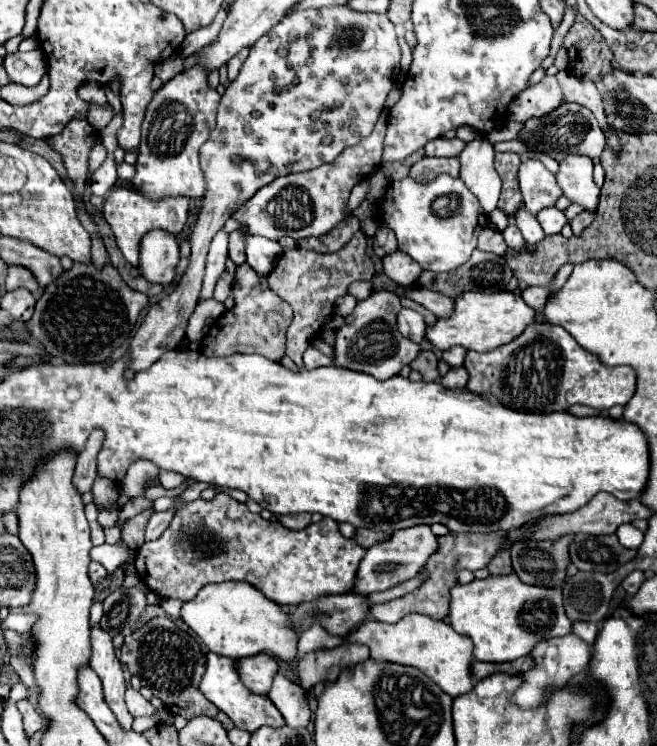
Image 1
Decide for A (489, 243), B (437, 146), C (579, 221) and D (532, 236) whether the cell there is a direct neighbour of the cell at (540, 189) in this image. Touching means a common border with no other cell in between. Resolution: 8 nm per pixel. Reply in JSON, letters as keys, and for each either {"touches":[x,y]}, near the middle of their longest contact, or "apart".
{"A":"apart","B":"apart","C":"apart","D":{"touches":[528,210]}}

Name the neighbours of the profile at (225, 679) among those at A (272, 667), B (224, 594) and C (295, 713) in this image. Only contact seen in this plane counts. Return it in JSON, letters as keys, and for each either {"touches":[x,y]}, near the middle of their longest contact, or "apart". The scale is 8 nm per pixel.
{"A":{"touches":[245,685]},"B":{"touches":[223,656]},"C":{"touches":[277,709]}}

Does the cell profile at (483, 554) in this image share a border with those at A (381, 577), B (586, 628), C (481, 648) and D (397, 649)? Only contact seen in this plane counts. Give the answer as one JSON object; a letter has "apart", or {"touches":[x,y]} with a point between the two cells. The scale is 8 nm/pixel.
{"A":{"touches":[431,554]},"B":"apart","C":{"touches":[449,599]},"D":{"touches":[407,615]}}

